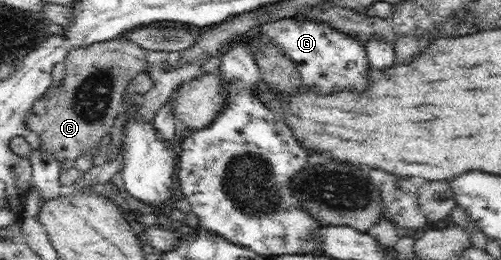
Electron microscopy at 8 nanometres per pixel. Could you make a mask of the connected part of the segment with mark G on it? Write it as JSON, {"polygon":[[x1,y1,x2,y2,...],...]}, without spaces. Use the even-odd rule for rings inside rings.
{"polygon":[[280,19,268,21,257,30,288,55,298,66,302,84,322,94,340,90,362,92,368,88,368,58,363,42,314,19]]}

